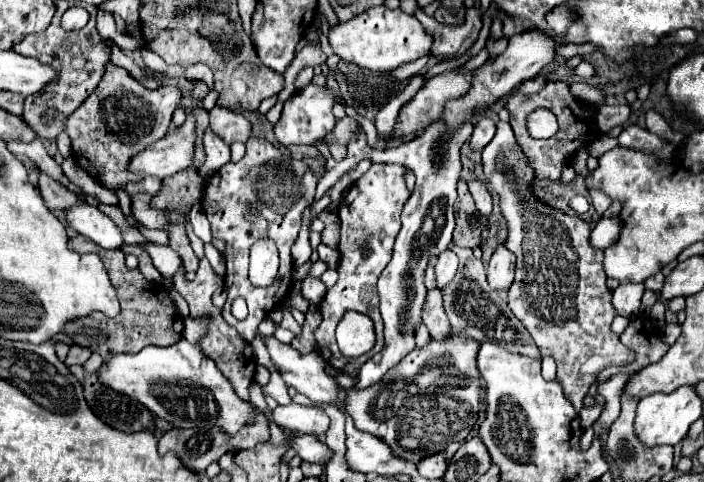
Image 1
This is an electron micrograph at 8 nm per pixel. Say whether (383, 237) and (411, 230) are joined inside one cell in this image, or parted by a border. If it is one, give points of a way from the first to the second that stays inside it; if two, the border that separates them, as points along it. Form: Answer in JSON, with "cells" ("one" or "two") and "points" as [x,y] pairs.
{"cells":"two","points":[[382,317],[377,282],[382,271],[391,261],[393,246],[401,229],[403,206],[408,202],[411,193]]}

